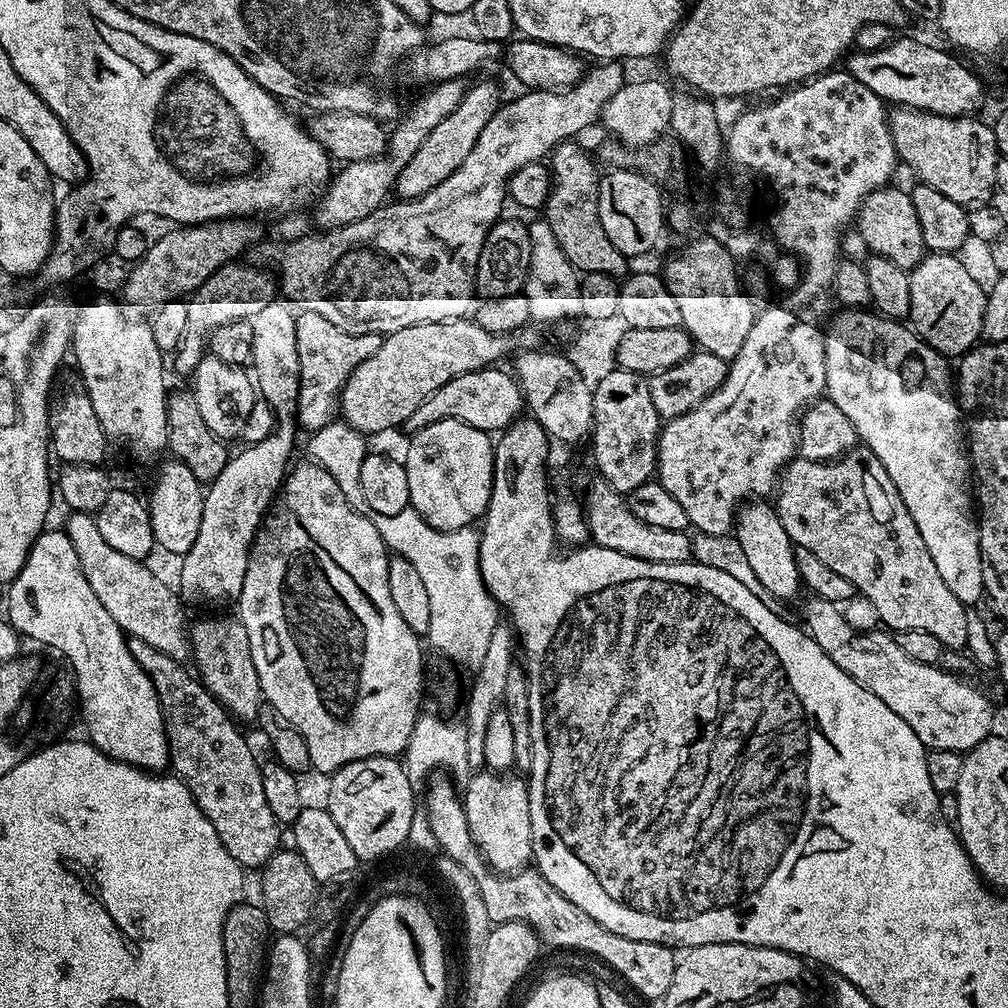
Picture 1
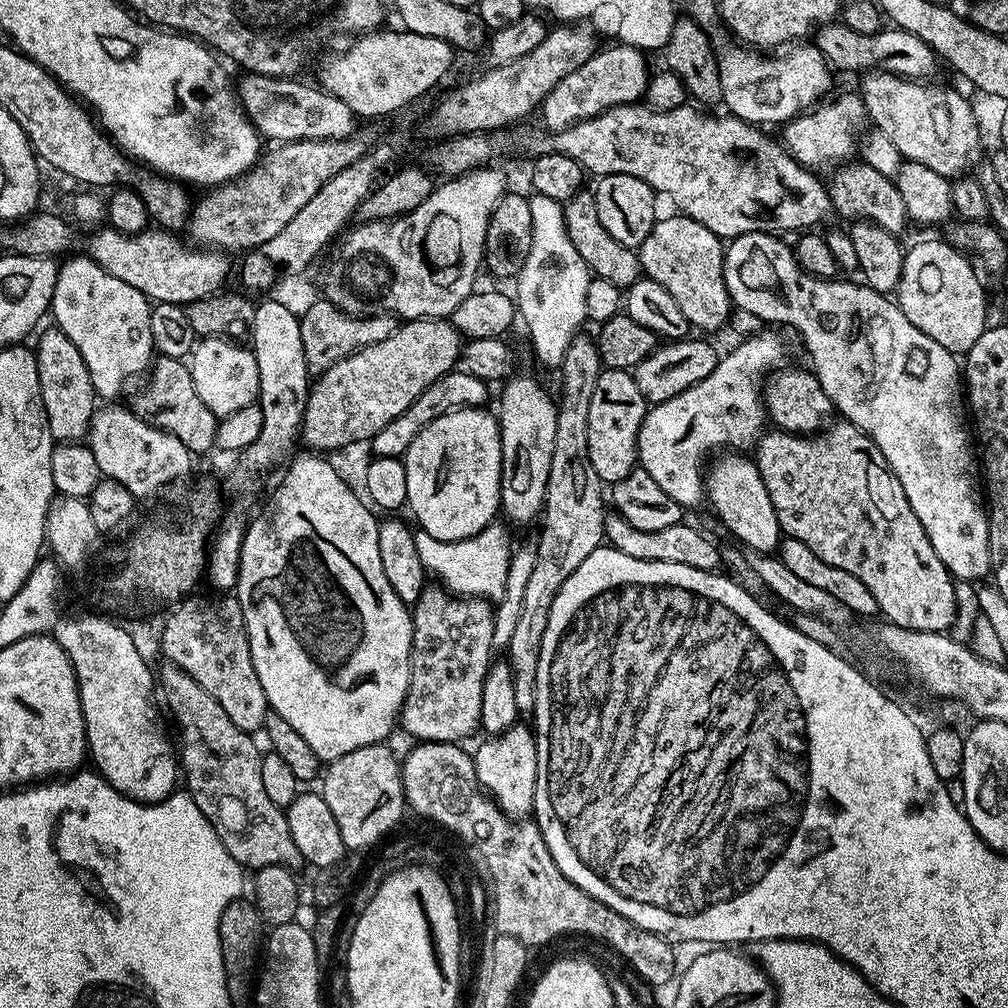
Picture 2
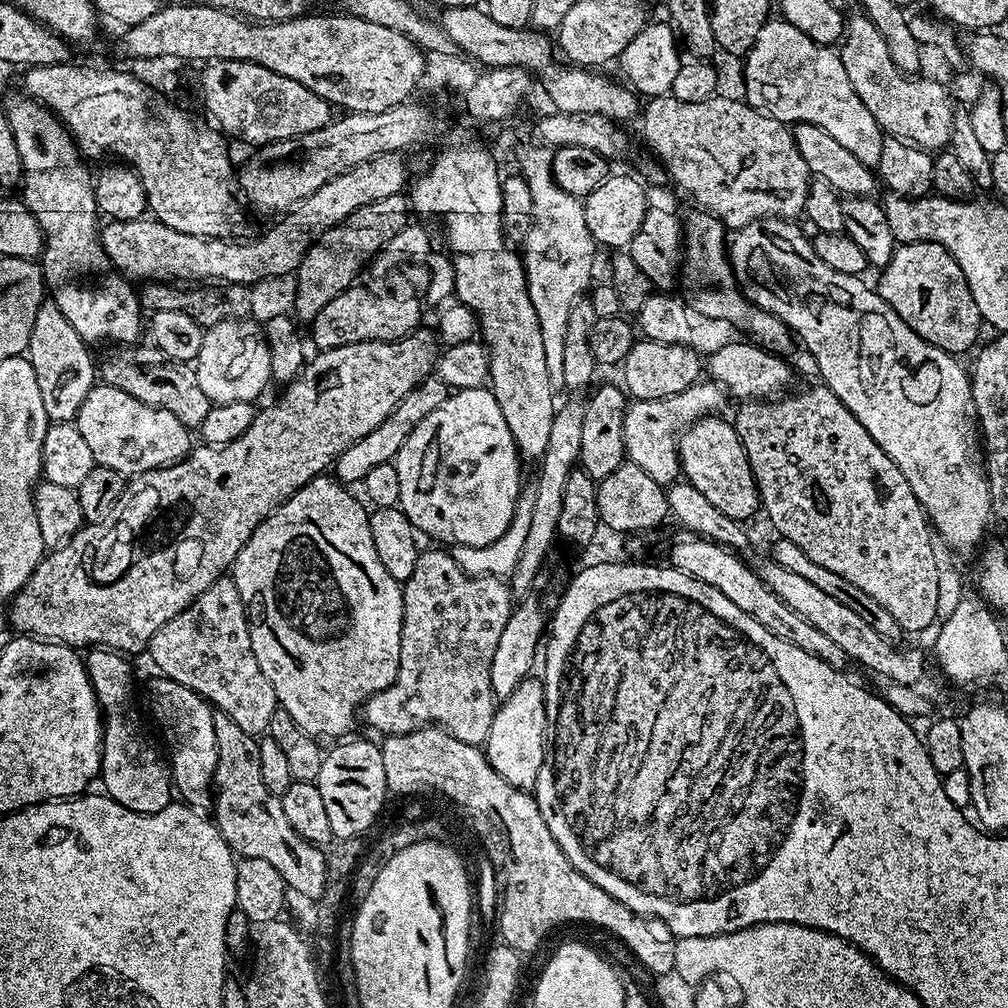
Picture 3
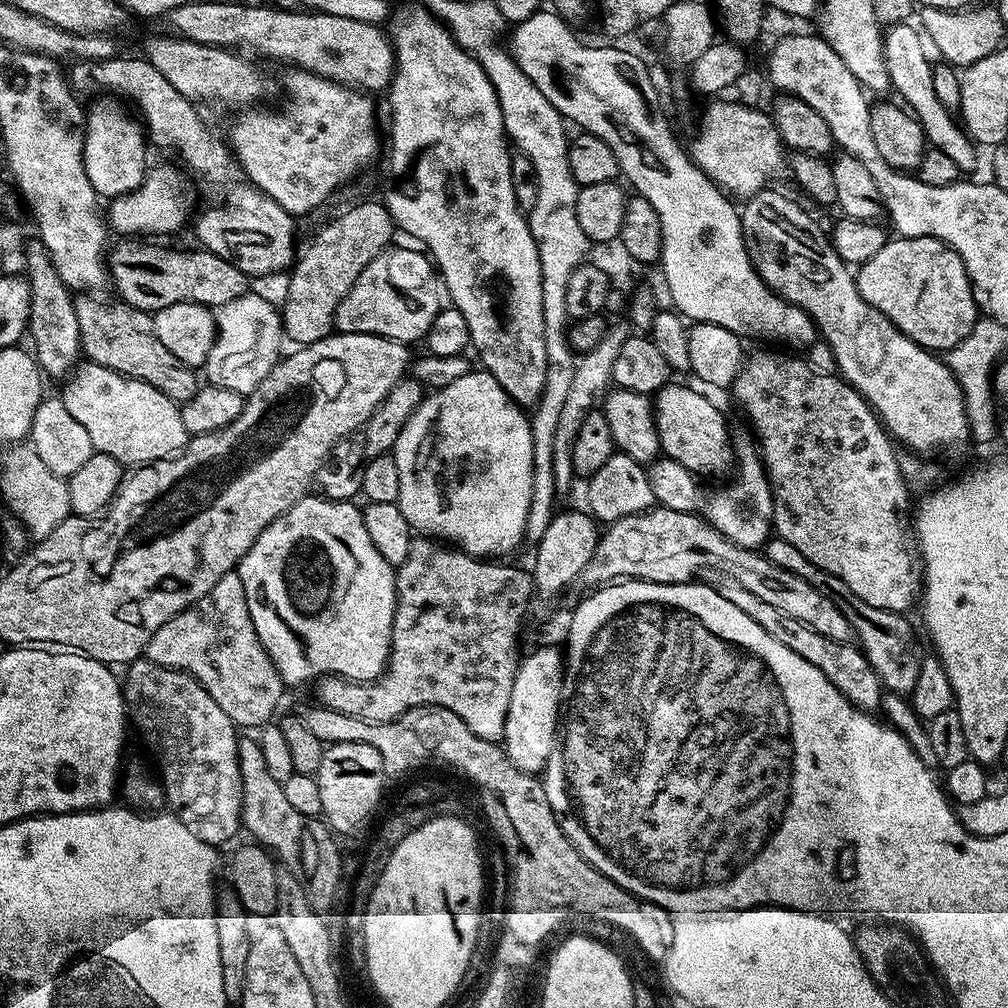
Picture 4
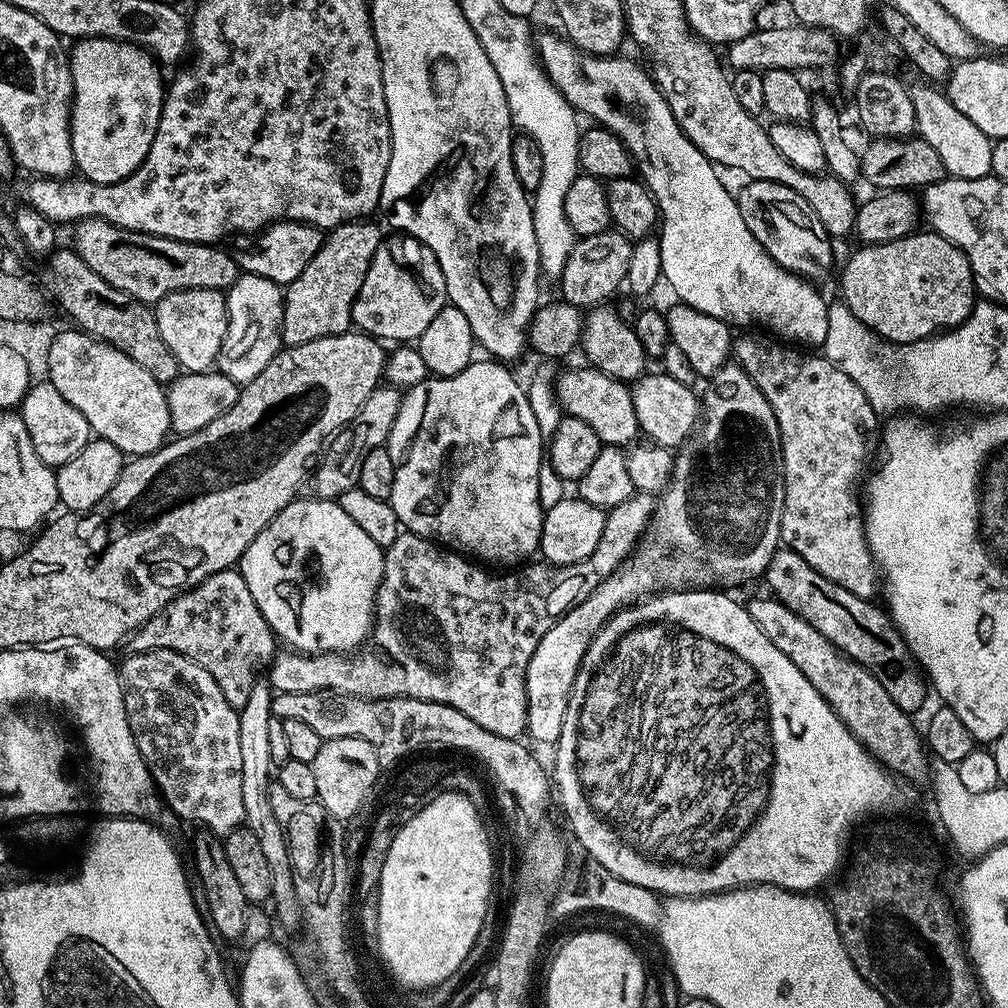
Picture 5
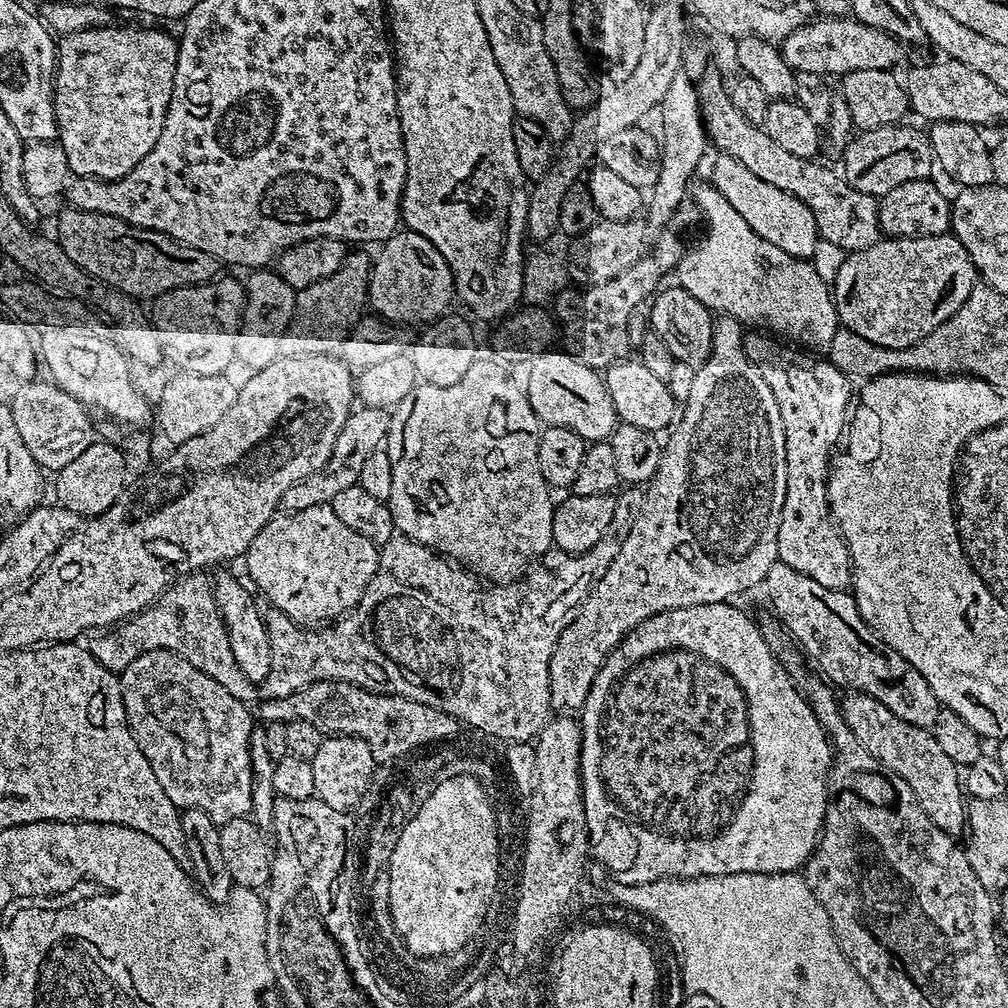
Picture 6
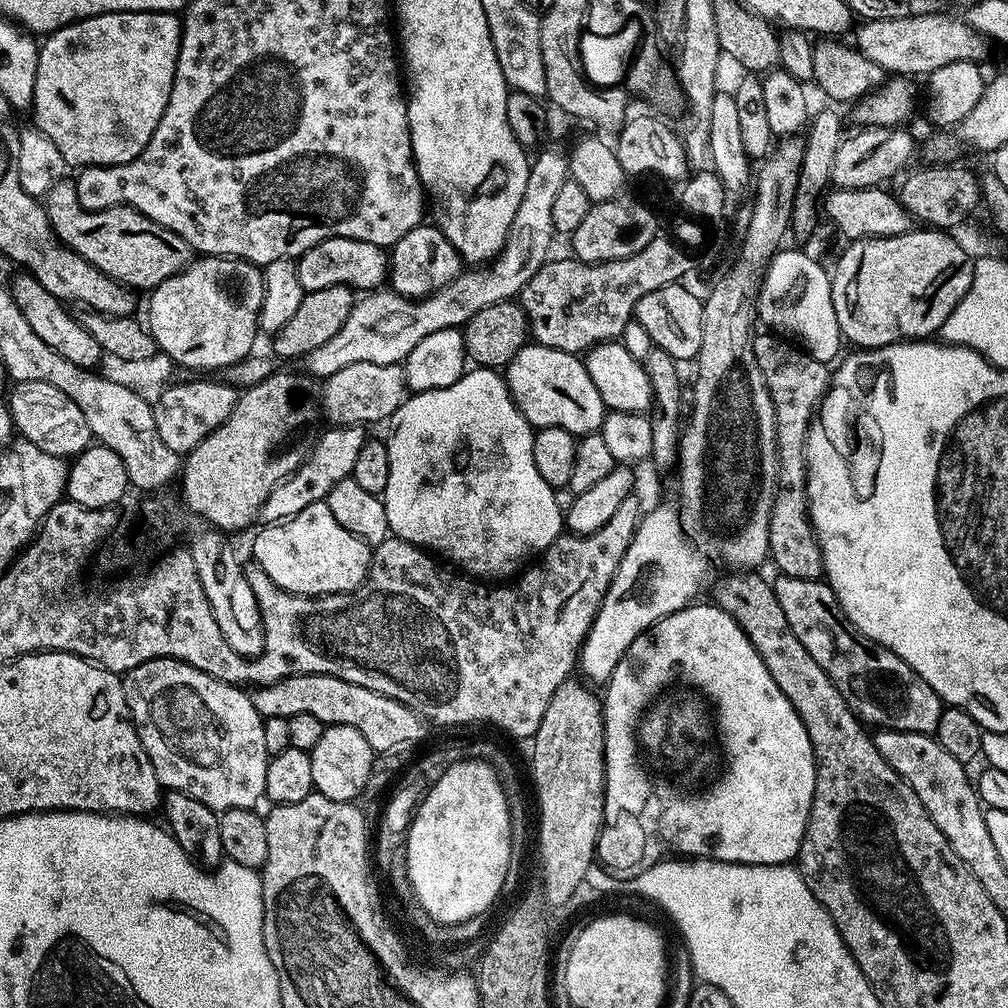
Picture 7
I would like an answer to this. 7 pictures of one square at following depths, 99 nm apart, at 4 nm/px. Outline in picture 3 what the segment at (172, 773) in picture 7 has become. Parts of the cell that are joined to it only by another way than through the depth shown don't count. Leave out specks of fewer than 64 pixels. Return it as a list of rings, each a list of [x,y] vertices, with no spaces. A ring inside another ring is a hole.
[[[157,675],[156,680],[148,684],[148,708],[168,743],[168,752],[172,755],[170,759],[170,771],[172,783],[179,799],[187,804],[189,808],[204,810],[214,800],[214,777],[216,774],[216,763],[218,762],[218,738],[214,734],[214,722],[212,721],[214,709],[208,701],[203,700],[194,690],[174,682],[168,676]]]

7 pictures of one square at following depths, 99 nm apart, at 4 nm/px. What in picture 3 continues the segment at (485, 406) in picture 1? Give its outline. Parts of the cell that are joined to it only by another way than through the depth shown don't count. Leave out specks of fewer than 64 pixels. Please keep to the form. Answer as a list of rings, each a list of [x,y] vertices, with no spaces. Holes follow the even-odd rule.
[[[435,374],[425,378],[417,388],[410,390],[410,394],[406,394],[406,398],[402,398],[402,402],[398,402],[398,406],[394,406],[394,410],[390,414],[386,414],[382,426],[370,430],[370,434],[366,434],[366,438],[358,438],[358,442],[354,442],[343,454],[336,457],[334,461],[335,479],[345,486],[359,485],[370,470],[374,469],[374,466],[393,463],[402,442],[406,442],[406,438],[410,438],[410,430],[414,430],[414,426],[418,426],[418,422],[422,422],[422,418],[426,418],[426,414],[430,414],[430,410],[438,410],[438,406],[442,406],[442,402],[446,402],[449,394],[448,385],[441,382]]]

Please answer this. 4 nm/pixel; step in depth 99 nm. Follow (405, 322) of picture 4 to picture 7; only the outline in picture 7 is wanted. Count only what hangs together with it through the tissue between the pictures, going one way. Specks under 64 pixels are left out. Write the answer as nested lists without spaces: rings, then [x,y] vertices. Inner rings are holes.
[[[421,223],[419,228],[410,230],[410,234],[402,234],[399,242],[390,248],[388,280],[391,291],[399,296],[406,296],[409,300],[422,300],[425,296],[432,296],[442,290],[442,286],[455,280],[462,271],[462,261],[454,246],[450,246],[439,227],[429,224]]]

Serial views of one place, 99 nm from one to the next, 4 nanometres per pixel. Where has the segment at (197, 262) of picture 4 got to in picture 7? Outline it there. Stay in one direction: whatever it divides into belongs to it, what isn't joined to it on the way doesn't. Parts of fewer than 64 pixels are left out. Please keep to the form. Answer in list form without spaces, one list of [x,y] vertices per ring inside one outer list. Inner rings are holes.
[[[68,178],[60,180],[49,190],[46,195],[46,211],[48,222],[61,244],[80,255],[87,264],[93,264],[95,268],[102,270],[102,274],[106,274],[111,280],[117,280],[119,284],[125,284],[133,290],[157,288],[172,276],[180,275],[194,259],[194,250],[185,240],[166,230],[166,226],[158,226],[158,222],[146,218],[138,210],[121,206],[101,212],[87,212],[78,202],[75,183]]]

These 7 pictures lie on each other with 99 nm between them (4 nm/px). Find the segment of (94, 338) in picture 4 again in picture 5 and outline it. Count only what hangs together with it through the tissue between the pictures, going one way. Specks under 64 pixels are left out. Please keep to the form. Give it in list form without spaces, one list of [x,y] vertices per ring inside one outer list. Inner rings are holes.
[[[61,247],[47,257],[48,288],[47,291],[64,307],[64,312],[73,320],[79,331],[103,340],[122,354],[134,358],[138,366],[150,370],[154,379],[171,382],[178,376],[178,365],[174,354],[162,342],[162,334],[158,334],[158,322],[155,311],[149,305],[135,300],[130,294],[110,286],[71,247]]]

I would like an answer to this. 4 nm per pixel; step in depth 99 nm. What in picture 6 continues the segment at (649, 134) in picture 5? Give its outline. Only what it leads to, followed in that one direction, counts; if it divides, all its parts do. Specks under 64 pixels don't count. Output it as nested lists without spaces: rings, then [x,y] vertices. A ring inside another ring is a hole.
[[[704,182],[694,194],[694,201],[703,212],[708,233],[697,248],[689,247],[684,257],[677,262],[674,276],[680,279],[677,280],[679,287],[694,294],[694,298],[698,298],[698,302],[702,302],[713,313],[732,316],[741,325],[767,330],[780,338],[793,336],[794,339],[801,340],[805,344],[801,345],[808,350],[827,350],[838,327],[836,302],[829,285],[828,288],[824,285],[819,270],[812,262],[786,254],[786,250],[778,250],[778,246],[766,242],[766,238],[759,236],[746,222],[746,218],[742,218],[742,214],[738,214],[738,210],[734,210],[734,206],[730,206],[730,202],[726,202],[726,198],[722,198],[722,194],[718,194],[711,183]]]

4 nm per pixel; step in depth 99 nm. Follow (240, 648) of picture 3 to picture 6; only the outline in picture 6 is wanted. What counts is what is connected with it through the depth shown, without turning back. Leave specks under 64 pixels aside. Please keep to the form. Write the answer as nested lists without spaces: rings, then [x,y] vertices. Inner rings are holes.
[[[197,570],[181,575],[177,579],[180,580],[177,584],[169,583],[162,595],[150,607],[143,608],[135,616],[115,625],[111,630],[97,635],[100,637],[90,644],[92,655],[102,662],[102,666],[119,674],[126,670],[126,666],[130,666],[130,662],[134,662],[134,658],[147,652],[167,648],[169,652],[177,652],[183,660],[188,660],[190,666],[202,670],[202,674],[214,678],[214,682],[218,682],[218,686],[222,686],[227,692],[234,694],[234,698],[245,702],[252,702],[252,699],[255,701],[258,696],[257,685],[251,684],[246,678],[246,674],[242,674],[238,662],[234,662],[234,654],[230,650],[228,628],[224,625],[224,619],[220,617],[220,611],[212,593],[212,581],[207,575],[205,577],[204,575],[203,571]]]

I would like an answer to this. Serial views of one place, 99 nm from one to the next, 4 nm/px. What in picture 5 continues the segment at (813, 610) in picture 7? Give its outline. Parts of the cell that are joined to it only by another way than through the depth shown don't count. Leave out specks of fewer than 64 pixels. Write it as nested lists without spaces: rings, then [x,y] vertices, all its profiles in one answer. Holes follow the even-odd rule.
[[[783,546],[777,548],[770,558],[763,579],[768,580],[768,588],[772,591],[769,593],[775,599],[794,610],[796,616],[810,622],[810,626],[814,626],[814,630],[818,630],[818,634],[822,634],[822,638],[826,638],[842,654],[870,670],[903,712],[916,714],[923,706],[928,692],[930,696],[926,677],[893,624],[892,617],[879,603],[876,605],[872,600],[858,598],[858,594],[850,594],[846,586],[838,586],[838,582],[822,578],[822,574],[818,574],[818,570],[802,558],[802,554]]]

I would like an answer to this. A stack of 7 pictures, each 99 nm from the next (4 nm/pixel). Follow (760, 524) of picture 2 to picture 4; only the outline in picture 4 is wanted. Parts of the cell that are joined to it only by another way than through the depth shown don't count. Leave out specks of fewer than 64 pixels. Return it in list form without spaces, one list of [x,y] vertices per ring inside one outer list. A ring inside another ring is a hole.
[[[669,382],[655,393],[654,415],[661,453],[674,462],[682,462],[686,470],[703,477],[720,472],[728,463],[733,463],[734,448],[731,443],[728,445],[728,424],[702,393],[684,384]]]

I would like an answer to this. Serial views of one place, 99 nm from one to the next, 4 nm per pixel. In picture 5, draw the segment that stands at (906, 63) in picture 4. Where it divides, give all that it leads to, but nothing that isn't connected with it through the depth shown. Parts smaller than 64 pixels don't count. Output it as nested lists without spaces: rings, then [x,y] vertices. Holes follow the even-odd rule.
[[[918,80],[918,83],[910,84],[907,89],[914,105],[917,135],[929,142],[930,146],[938,152],[945,173],[958,180],[973,180],[989,175],[992,171],[993,141],[984,135],[974,122],[970,122],[964,114],[955,110],[947,95],[939,87]]]

